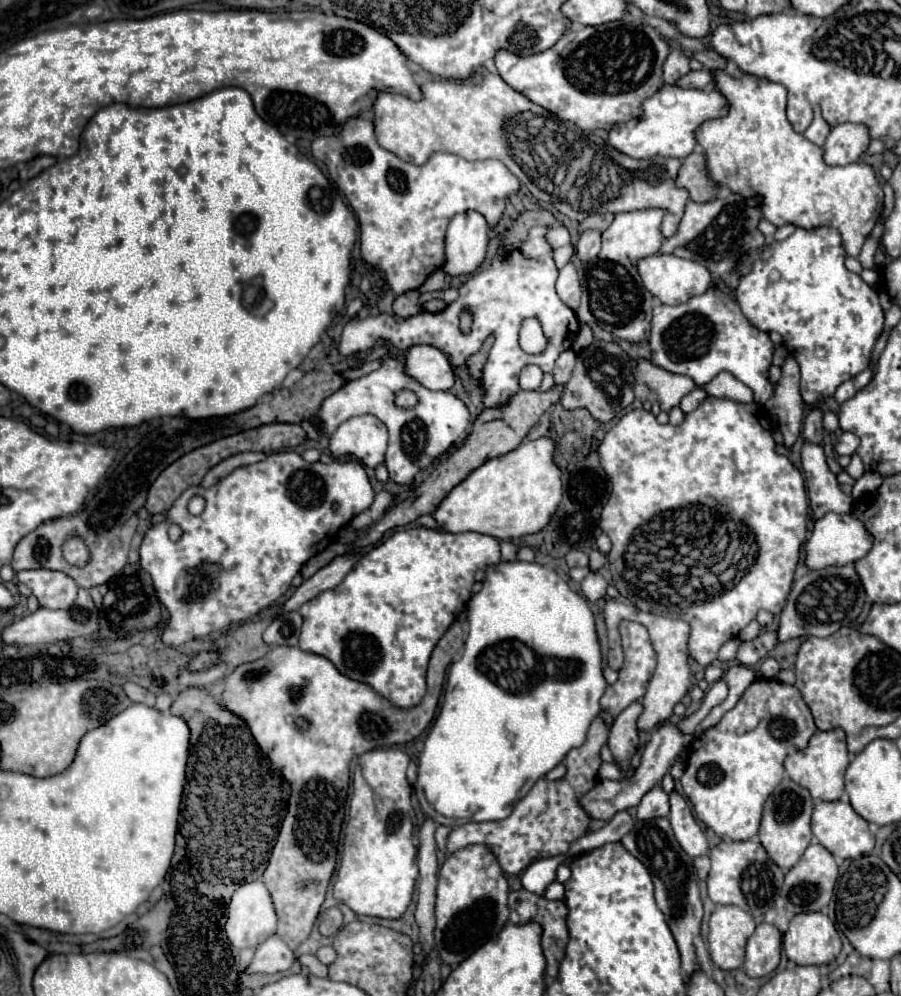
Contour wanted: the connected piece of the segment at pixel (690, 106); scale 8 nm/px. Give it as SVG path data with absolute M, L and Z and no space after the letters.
M663 85L655 95L651 95L641 103L641 115L637 119L617 123L609 129L607 143L633 159L649 159L655 155L685 159L695 149L695 129L703 121L721 117L725 113L727 113L727 101L717 89L695 91L695 89L681 89L675 85Z

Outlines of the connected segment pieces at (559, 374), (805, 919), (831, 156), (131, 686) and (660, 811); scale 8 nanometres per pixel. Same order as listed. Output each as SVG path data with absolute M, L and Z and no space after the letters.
M569 349L569 351L563 351L555 363L555 369L553 369L553 379L555 379L555 385L567 385L567 381L571 379L571 373L573 373L573 367L575 367L575 359L577 355Z
M799 913L783 935L783 951L797 965L829 965L841 951L841 939L827 915Z
M841 123L833 127L827 137L823 151L827 165L847 165L859 161L861 153L867 151L871 141L869 129L857 123Z
M127 683L125 685L125 691L127 691L127 695L131 697L131 701L139 701L139 703L147 703L147 695L149 695L149 691L147 689L143 689L143 687L139 687L139 685L135 685L135 683Z
M651 791L645 793L641 803L637 805L637 817L639 819L653 819L653 817L667 817L669 815L669 795L663 791L663 801L659 795L651 795Z

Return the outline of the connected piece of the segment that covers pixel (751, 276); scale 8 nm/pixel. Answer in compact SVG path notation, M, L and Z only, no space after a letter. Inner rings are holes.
M799 227L787 239L769 243L735 289L743 315L759 331L781 333L787 351L801 367L801 395L811 407L821 405L841 383L869 367L875 341L883 331L877 293L845 267L845 257L835 227L811 231Z

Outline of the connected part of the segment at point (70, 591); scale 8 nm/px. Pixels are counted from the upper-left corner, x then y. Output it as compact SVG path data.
M51 569L19 571L17 579L25 583L37 597L39 605L47 609L71 607L71 603L77 597L77 583L61 571L51 571Z

